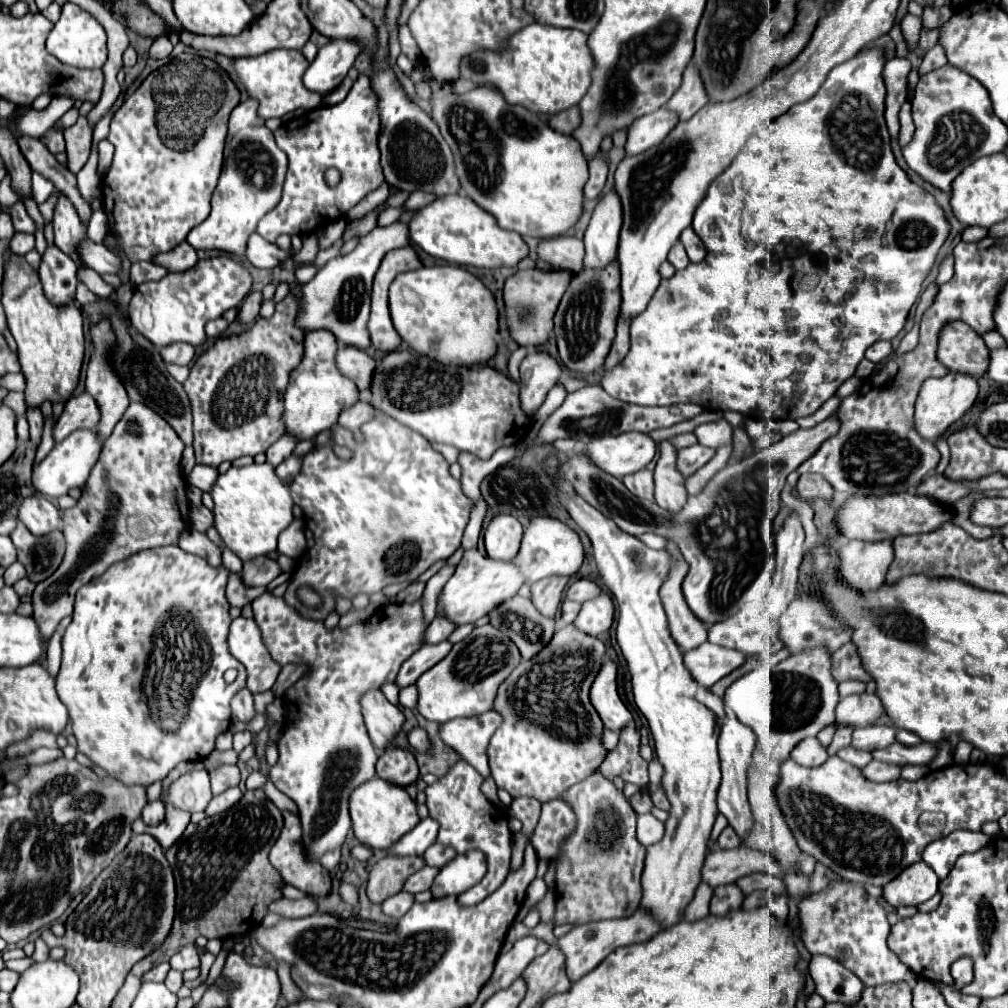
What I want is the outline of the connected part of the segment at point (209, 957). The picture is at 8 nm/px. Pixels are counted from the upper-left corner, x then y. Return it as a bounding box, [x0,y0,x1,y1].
[189,951,216,988]

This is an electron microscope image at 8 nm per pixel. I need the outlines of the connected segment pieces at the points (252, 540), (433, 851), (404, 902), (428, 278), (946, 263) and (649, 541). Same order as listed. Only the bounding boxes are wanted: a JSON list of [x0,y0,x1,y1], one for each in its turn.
[[211,462,293,560],[423,842,455,868],[381,892,415,918],[389,266,499,366],[936,255,954,285],[639,534,665,550]]

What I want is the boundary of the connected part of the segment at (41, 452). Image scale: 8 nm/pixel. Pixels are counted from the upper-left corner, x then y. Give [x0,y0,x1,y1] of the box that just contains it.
[34,416,55,466]

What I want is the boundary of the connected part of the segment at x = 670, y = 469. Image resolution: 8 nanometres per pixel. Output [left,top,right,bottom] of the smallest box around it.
[655,440,687,512]

